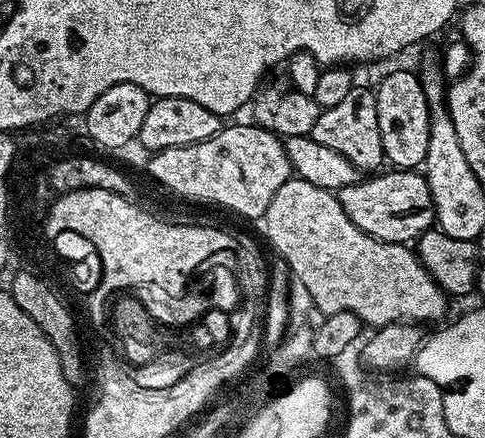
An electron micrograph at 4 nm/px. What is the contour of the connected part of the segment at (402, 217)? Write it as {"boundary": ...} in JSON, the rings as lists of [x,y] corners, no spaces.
{"boundary":[[[393,168],[388,171],[392,173],[384,172],[365,176],[353,185],[338,190],[342,209],[346,211],[346,215],[350,215],[354,227],[358,227],[366,235],[380,241],[415,242],[426,230],[433,228],[436,219],[436,208],[428,180],[423,172],[410,169]]]}

